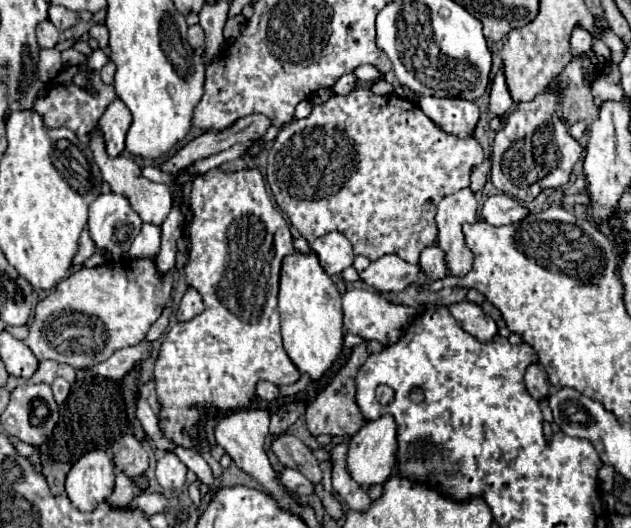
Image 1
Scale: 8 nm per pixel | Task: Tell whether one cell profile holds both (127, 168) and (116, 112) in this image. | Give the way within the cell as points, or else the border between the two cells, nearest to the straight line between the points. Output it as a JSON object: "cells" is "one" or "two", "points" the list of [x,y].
{"cells":"two","points":[[95,129],[98,129],[102,133],[106,154],[108,154],[110,158],[117,158],[118,156],[125,154]]}

